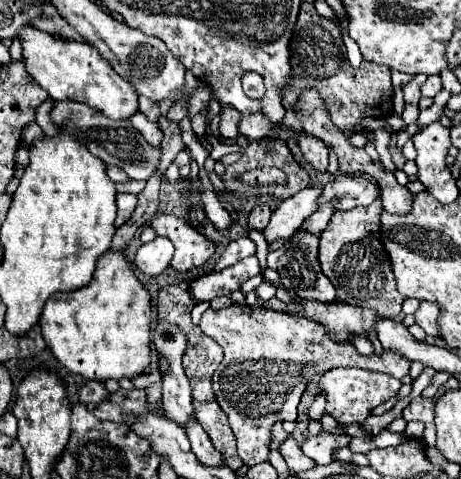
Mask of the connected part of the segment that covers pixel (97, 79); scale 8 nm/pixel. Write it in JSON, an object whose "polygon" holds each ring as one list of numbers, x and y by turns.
{"polygon":[[31,25,21,27,17,39,23,47,25,71,49,93,53,101,77,99,105,113,109,119,129,119,137,113,137,93,133,93,133,87,127,81,121,81,121,77,113,73,113,67,91,45,53,37,51,33,33,29]]}

